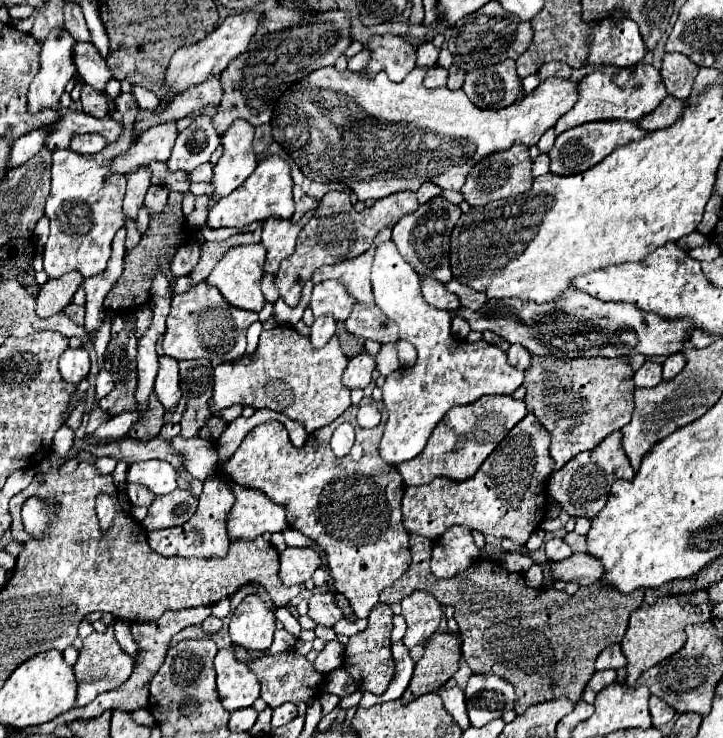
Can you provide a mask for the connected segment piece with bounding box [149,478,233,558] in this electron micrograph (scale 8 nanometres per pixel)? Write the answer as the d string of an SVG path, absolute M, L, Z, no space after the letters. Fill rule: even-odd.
M207 478L203 494L199 496L197 512L189 518L189 524L181 528L157 530L149 534L149 546L161 556L199 556L199 558L223 558L229 550L229 536L225 528L227 514L233 504L231 490L219 478Z

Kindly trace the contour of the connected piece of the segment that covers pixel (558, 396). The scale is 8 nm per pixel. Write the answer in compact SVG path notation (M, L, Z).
M531 356L531 366L525 370L523 382L527 394L525 404L531 414L543 424L551 434L551 458L555 460L555 468L561 468L573 456L583 450L595 448L605 436L615 430L621 430L629 424L633 414L633 368L625 356L621 360L613 358L555 358L555 356Z

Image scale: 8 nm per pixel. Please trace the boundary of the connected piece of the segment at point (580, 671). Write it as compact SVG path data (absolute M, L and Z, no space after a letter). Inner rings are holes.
M411 536L411 554L413 554L413 562L409 570L381 592L379 602L393 604L393 602L401 602L405 596L409 596L415 590L427 590L439 600L439 604L451 604L455 608L455 620L459 624L459 632L463 640L461 652L467 666L473 672L497 674L503 680L509 680L517 692L517 704L515 704L517 714L523 714L533 704L555 700L561 696L569 698L571 702L579 702L587 682L595 672L593 664L599 652L609 644L619 644L623 640L629 624L629 614L637 610L643 602L643 592L621 594L615 588L607 588L599 582L581 586L573 596L565 592L557 592L555 588L533 590L525 586L525 578L521 574L507 572L497 562L491 560L477 560L465 572L459 572L453 578L437 578L429 568L431 540L425 536Z

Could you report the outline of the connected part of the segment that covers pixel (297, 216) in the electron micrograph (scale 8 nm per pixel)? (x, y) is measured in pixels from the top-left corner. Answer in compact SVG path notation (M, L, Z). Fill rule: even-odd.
M295 188L295 190L293 190L293 196L295 196L295 204L297 204L297 208L295 208L295 214L293 214L291 220L301 220L309 210L313 210L313 208L319 204L315 198L303 194L301 188Z

